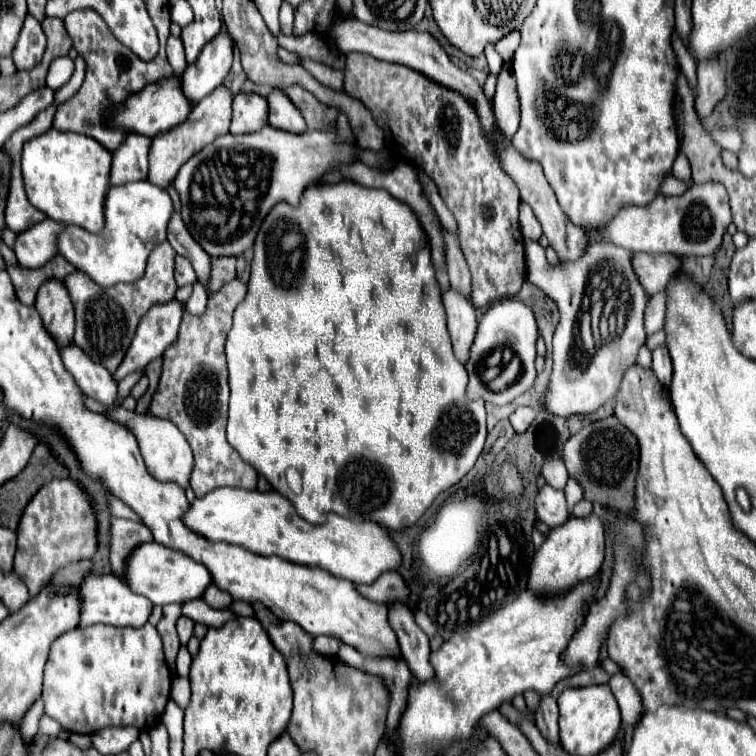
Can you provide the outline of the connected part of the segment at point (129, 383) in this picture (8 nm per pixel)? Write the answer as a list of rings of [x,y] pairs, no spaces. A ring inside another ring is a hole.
[[[136,371],[118,383],[118,401],[123,401],[127,396],[129,396],[132,387],[139,381],[141,378],[142,371]]]

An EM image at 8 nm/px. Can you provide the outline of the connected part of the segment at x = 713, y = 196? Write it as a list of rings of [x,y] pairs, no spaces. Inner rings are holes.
[[[702,183],[690,187],[680,197],[656,197],[644,207],[622,207],[600,233],[600,239],[612,241],[632,253],[672,253],[684,255],[712,255],[732,223],[728,193],[720,183]]]

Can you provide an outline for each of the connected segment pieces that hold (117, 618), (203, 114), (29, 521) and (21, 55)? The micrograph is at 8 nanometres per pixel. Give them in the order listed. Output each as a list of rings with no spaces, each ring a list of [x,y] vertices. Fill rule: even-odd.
[[[90,575],[82,585],[82,617],[80,627],[104,623],[114,627],[142,627],[152,611],[152,603],[146,601],[146,597],[138,597],[136,593],[130,593],[126,585],[114,575]]]
[[[222,85],[218,89],[214,89],[208,97],[204,97],[200,103],[194,105],[188,121],[184,121],[182,125],[166,131],[166,133],[158,133],[152,139],[150,145],[150,153],[148,153],[148,181],[158,185],[160,189],[168,189],[168,185],[174,181],[178,169],[194,155],[198,153],[198,149],[204,149],[206,145],[210,145],[210,141],[214,141],[214,137],[220,137],[228,131],[230,127],[230,117],[232,117],[232,93]]]
[[[56,479],[44,485],[26,505],[18,529],[18,549],[14,557],[16,573],[22,573],[30,595],[34,597],[52,575],[78,559],[90,559],[98,549],[98,521],[90,495],[76,479]]]
[[[26,15],[18,43],[12,53],[12,61],[16,69],[22,71],[22,69],[32,69],[34,65],[38,65],[44,55],[44,49],[46,49],[46,37],[40,23],[32,15]]]

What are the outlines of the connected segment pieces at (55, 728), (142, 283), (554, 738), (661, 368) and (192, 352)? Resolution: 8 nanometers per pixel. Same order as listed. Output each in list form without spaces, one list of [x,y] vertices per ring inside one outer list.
[[[48,715],[42,717],[42,721],[40,721],[40,733],[50,735],[50,737],[58,737],[60,731],[62,731],[62,725],[58,725],[52,717],[48,717]]]
[[[164,241],[162,245],[158,245],[150,257],[148,257],[148,265],[146,271],[142,275],[142,279],[126,285],[126,283],[118,283],[110,289],[102,289],[100,285],[96,285],[94,281],[90,281],[90,277],[82,275],[82,273],[70,273],[64,279],[64,285],[70,293],[74,311],[76,311],[76,335],[74,335],[74,343],[90,355],[90,359],[98,361],[100,365],[104,365],[110,373],[114,373],[118,369],[118,365],[124,359],[124,353],[130,347],[130,341],[134,337],[134,331],[138,327],[140,317],[156,303],[166,303],[174,297],[176,293],[176,281],[174,281],[174,249],[170,247],[168,241]]]
[[[540,695],[540,705],[534,713],[534,719],[536,719],[540,733],[548,741],[560,745],[560,741],[558,741],[558,705],[552,695]]]
[[[658,347],[652,351],[652,369],[658,381],[668,389],[672,381],[672,361],[670,361],[670,353],[666,347]]]
[[[236,277],[226,283],[220,293],[214,293],[208,299],[206,311],[202,315],[190,315],[188,311],[182,317],[178,341],[170,345],[164,353],[164,369],[160,377],[158,391],[150,405],[150,415],[172,421],[194,453],[194,469],[190,475],[190,487],[196,497],[204,497],[218,487],[242,487],[256,489],[258,473],[246,465],[238,453],[228,445],[224,429],[228,417],[228,369],[224,343],[232,327],[232,313],[236,305],[244,299],[246,285]]]

